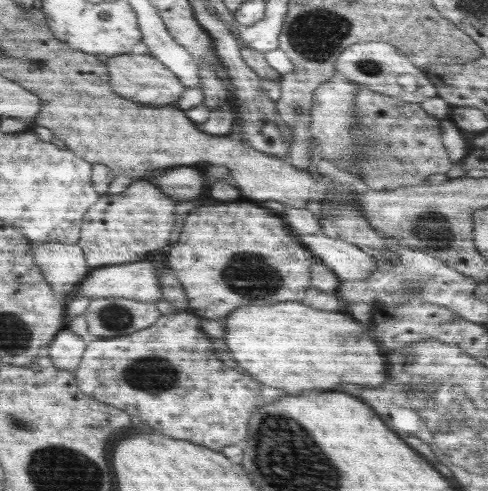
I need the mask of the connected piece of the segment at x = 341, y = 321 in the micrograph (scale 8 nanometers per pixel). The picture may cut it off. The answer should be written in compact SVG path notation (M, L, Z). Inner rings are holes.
M286 301L270 306L238 307L221 322L226 326L224 344L228 346L230 356L248 376L266 386L276 386L285 392L308 392L314 388L330 390L342 382L378 386L386 380L386 360L382 350L370 336L370 330L350 316L349 312L324 312L314 310L302 301Z

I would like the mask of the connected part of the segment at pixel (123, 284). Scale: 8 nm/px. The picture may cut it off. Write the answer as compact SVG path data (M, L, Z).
M147 260L92 269L86 275L86 280L82 282L80 288L76 290L76 294L68 296L68 298L70 301L76 296L87 296L92 301L95 298L122 297L146 303L156 303L157 300L163 298L162 293L160 293L158 274L166 269L169 269L168 262L158 263Z

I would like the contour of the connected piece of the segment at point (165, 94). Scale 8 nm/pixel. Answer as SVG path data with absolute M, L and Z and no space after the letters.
M130 52L126 55L107 56L103 61L108 66L109 72L112 72L110 81L115 92L119 93L120 96L128 96L130 100L136 100L140 104L175 105L187 89L172 71L169 71L164 64L146 53L140 55Z

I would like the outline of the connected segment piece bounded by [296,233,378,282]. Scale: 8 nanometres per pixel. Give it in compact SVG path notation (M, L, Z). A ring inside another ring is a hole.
M324 233L296 235L299 242L341 281L360 282L378 268L375 258L364 253L355 244Z

